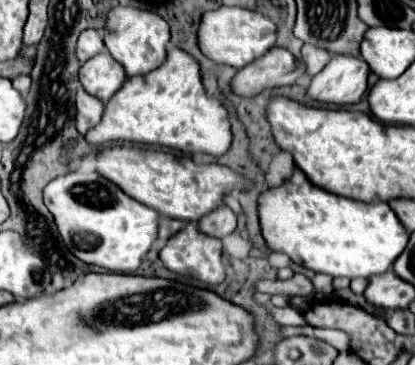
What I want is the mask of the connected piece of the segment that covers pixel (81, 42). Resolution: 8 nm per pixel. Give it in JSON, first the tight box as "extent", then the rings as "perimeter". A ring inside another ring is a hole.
{"extent":[76,30,106,62],"perimeter":[[[84,30],[78,38],[78,46],[76,46],[76,54],[78,54],[78,60],[80,62],[86,62],[88,58],[104,52],[106,46],[104,46],[104,38],[100,36],[98,30]]]}

